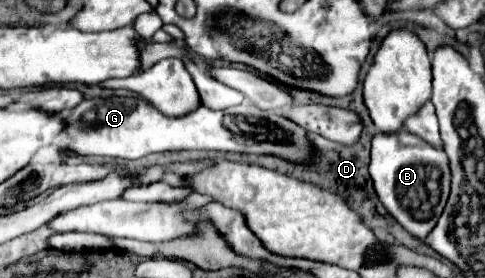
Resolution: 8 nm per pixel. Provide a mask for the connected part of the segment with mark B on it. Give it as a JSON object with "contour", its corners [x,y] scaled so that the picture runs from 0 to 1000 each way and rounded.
{"contour":[[[839,468],[806,482],[777,475],[769,489],[761,626],[769,640],[773,691],[798,763],[835,827],[872,863],[905,791],[905,770],[913,763],[930,691],[930,612],[918,540],[872,511],[872,496]]]}

